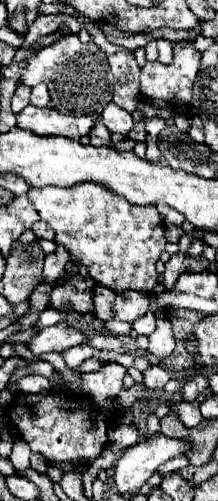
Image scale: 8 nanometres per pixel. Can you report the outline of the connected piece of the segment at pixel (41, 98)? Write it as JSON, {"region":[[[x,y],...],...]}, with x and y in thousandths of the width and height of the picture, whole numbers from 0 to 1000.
{"region":[[[174,168],[147,176],[147,192],[138,192],[138,208],[165,216],[211,216],[229,212],[229,188],[220,176],[202,168]]]}

